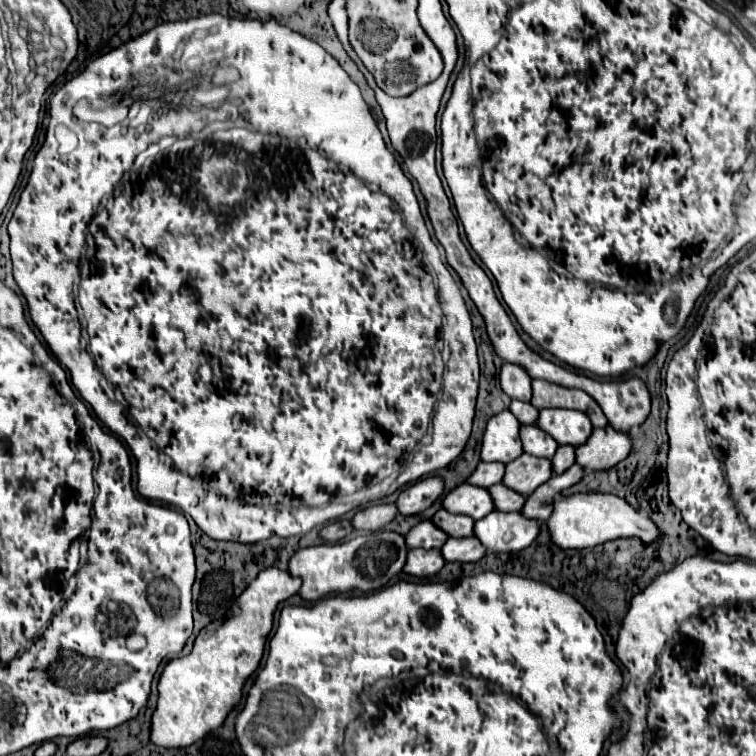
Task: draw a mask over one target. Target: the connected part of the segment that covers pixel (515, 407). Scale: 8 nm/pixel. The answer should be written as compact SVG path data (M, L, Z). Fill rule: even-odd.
M511 402L509 410L515 414L515 418L521 424L535 424L535 418L539 418L539 410L535 410L535 406L531 406L531 402Z

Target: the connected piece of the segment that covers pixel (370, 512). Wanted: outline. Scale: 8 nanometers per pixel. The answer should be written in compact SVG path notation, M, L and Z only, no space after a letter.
M375 504L375 506L367 506L359 510L355 518L351 520L351 524L359 530L375 532L375 530L385 528L397 514L399 514L397 504Z

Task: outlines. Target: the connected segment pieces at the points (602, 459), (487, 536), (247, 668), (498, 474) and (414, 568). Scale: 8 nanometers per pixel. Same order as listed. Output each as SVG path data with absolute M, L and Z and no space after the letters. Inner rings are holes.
M611 424L593 430L591 438L575 450L577 464L585 470L607 470L625 460L631 452L631 438L625 432L615 430Z
M491 512L487 514L487 518L481 518L479 522L475 522L475 536L483 542L483 546L487 546L489 552L515 552L515 550L523 550L527 548L537 536L539 536L539 522L535 522L535 518L523 518L521 512Z
M275 566L265 568L259 572L259 576L243 590L243 594L235 600L235 604L229 608L223 620L213 620L207 624L199 636L195 638L193 650L187 656L173 658L163 668L163 674L159 678L159 702L157 710L153 714L153 726L151 726L151 742L163 748L177 748L177 746L189 746L197 740L201 740L207 732L219 728L229 714L229 710L241 700L241 688L245 680L257 670L267 634L273 628L273 614L277 610L277 604L293 596L301 588L301 578L291 576L287 570L279 570Z
M479 462L479 466L475 468L475 472L469 476L469 484L475 486L483 486L483 488L491 488L493 484L503 480L503 466L499 462Z
M415 548L415 550L409 550L403 570L411 576L423 578L423 576L435 576L443 566L445 566L445 560L441 556L441 550Z

